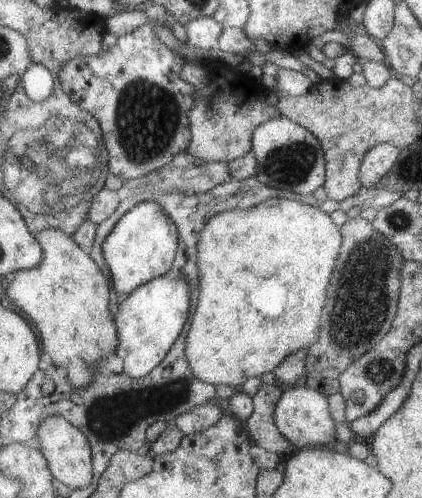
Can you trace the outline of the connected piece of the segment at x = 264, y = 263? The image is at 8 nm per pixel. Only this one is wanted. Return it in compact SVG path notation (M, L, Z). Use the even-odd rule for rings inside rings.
M282 197L269 198L248 210L227 210L218 213L208 221L205 229L201 232L198 243L202 296L200 296L196 314L192 318L192 328L190 328L190 334L188 334L186 351L186 356L197 379L214 386L227 384L237 391L240 390L240 387L248 378L252 378L252 376L260 378L266 372L272 373L276 367L279 367L284 362L287 356L300 349L310 348L320 338L321 316L323 315L324 302L326 302L326 292L328 292L330 278L332 278L334 266L336 266L343 247L341 228L342 226L336 224L332 220L332 216L321 208L297 200L283 199Z

